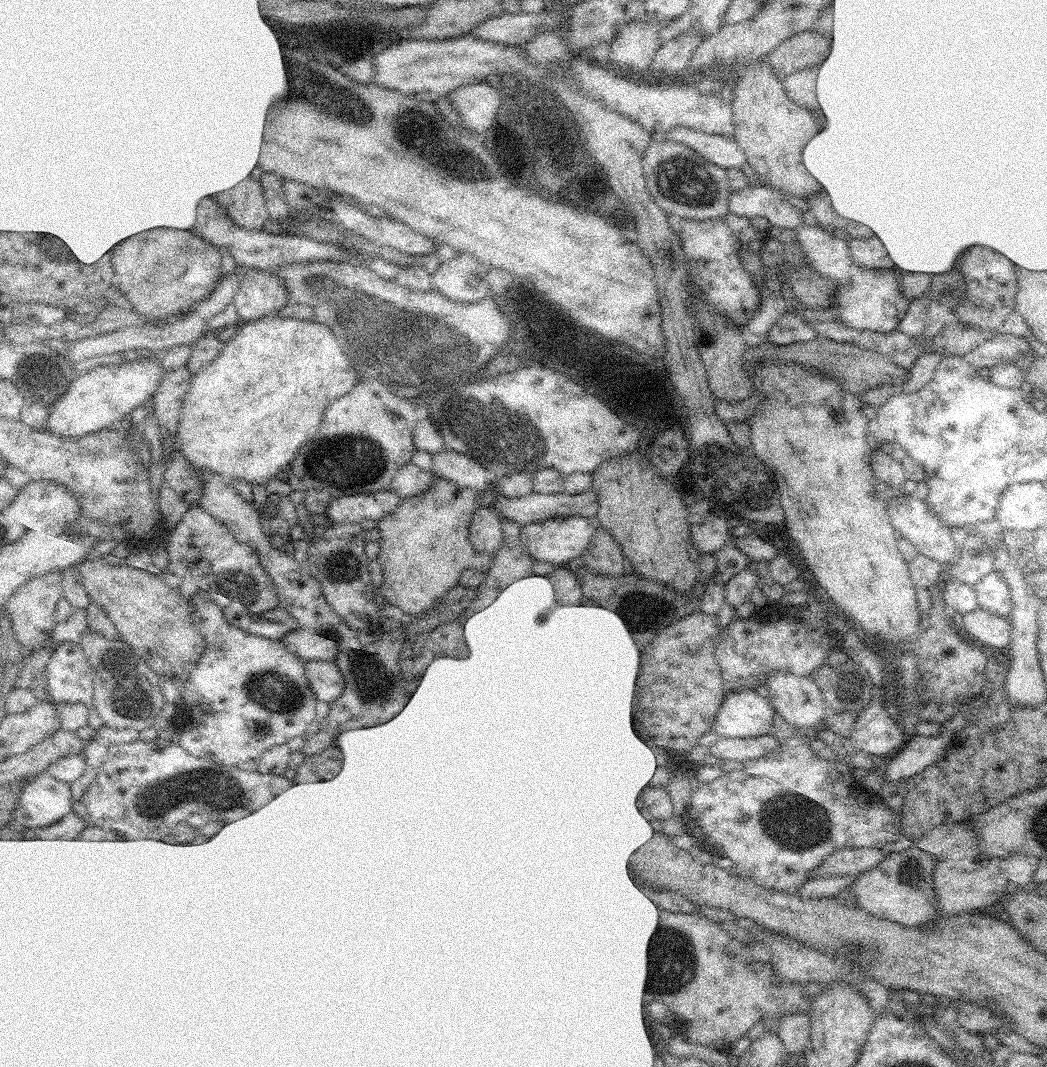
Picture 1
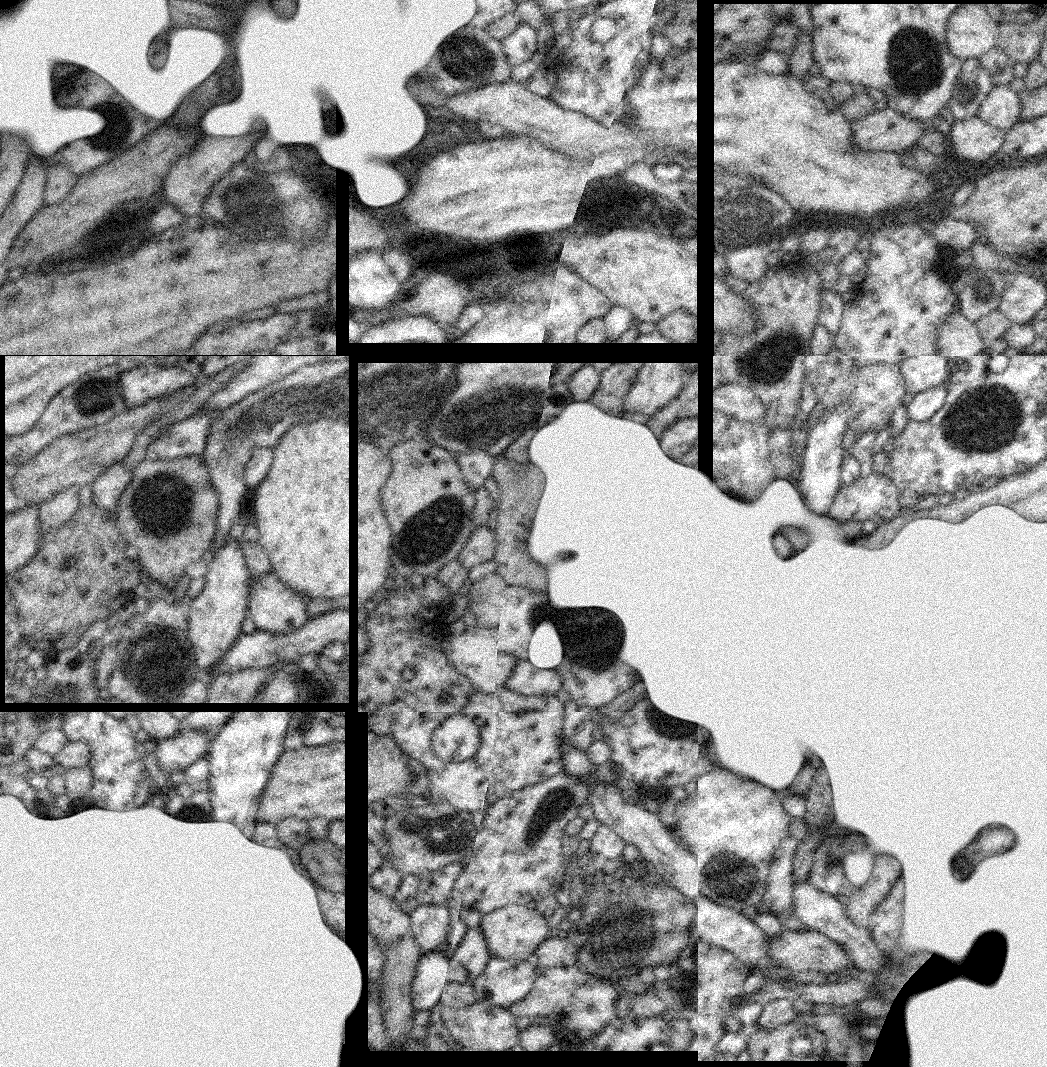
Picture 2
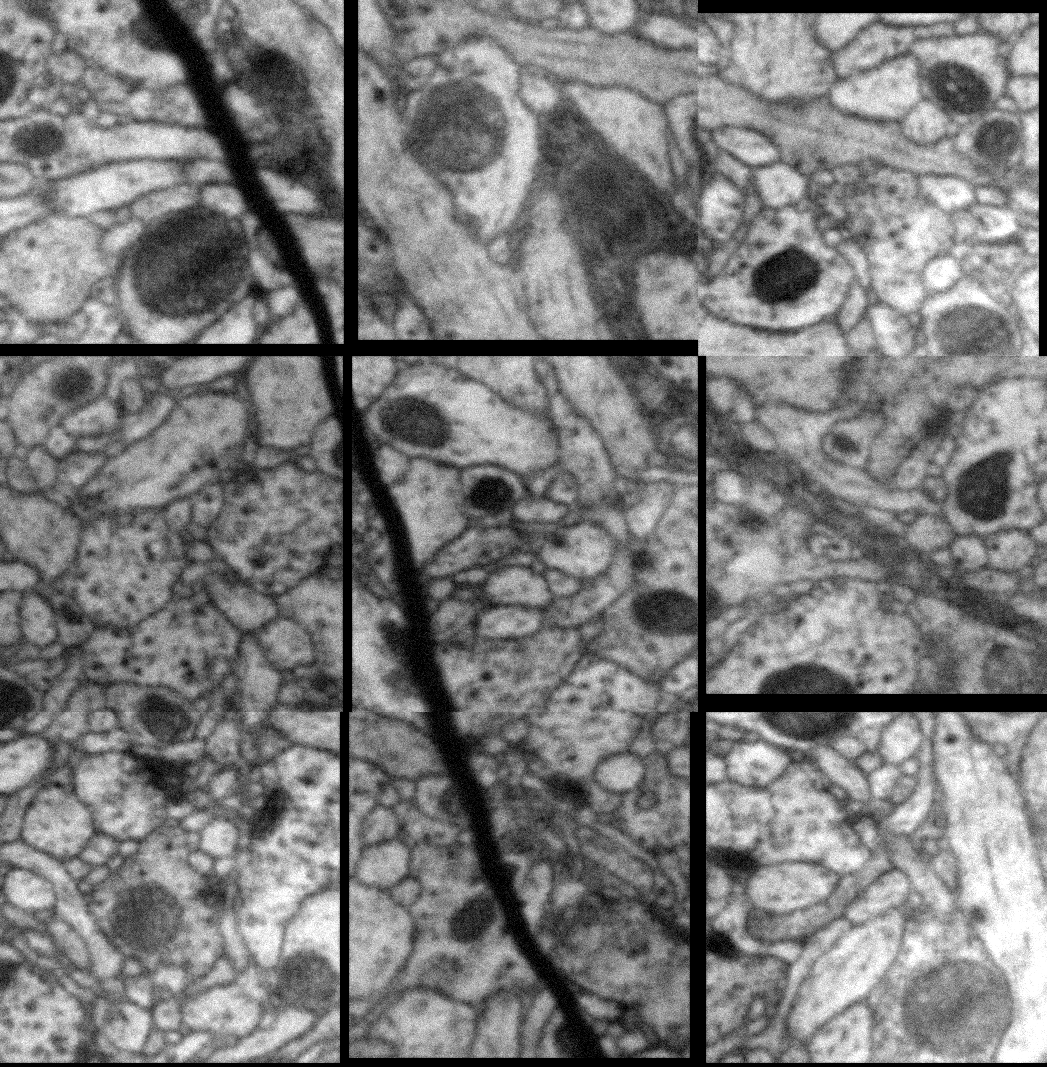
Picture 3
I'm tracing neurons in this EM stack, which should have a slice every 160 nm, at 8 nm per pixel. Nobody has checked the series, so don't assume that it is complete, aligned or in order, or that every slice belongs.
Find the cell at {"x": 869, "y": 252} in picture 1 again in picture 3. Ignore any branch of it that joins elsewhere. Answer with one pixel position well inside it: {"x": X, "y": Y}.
{"x": 782, "y": 278}

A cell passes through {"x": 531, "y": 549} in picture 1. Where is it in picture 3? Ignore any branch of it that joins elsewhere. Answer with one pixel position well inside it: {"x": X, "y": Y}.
{"x": 584, "y": 550}

